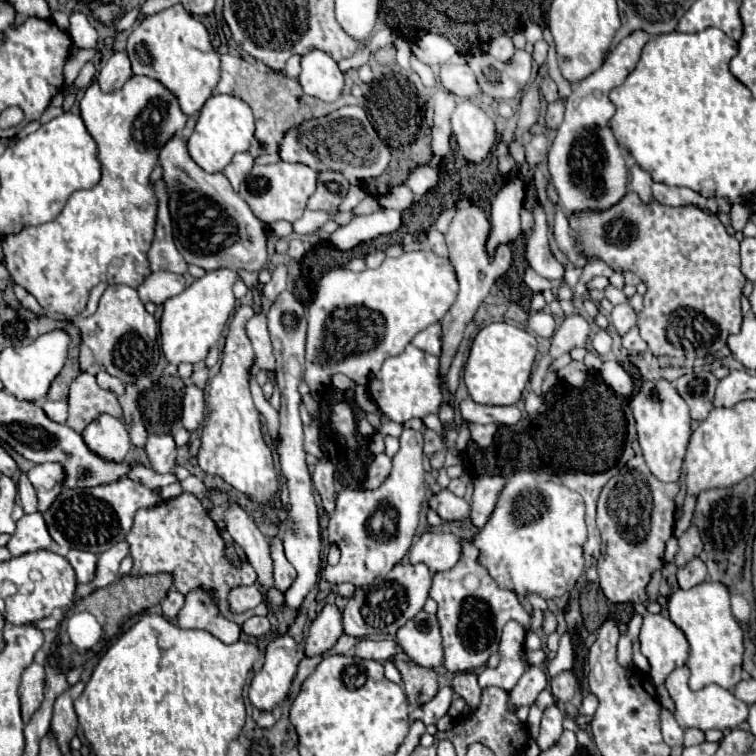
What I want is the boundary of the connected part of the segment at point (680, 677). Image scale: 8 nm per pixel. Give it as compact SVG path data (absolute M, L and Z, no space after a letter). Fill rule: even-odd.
M678 667L674 669L668 677L666 677L666 687L670 691L670 697L674 699L676 703L676 721L678 725L682 725L682 729L688 729L688 727L698 727L702 731L708 731L708 729L734 729L738 727L742 721L746 721L748 717L748 705L740 699L736 699L732 695L732 691L720 687L720 685L708 685L700 691L690 691L688 687L688 667Z

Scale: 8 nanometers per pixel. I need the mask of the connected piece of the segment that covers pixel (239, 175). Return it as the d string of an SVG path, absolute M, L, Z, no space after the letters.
M246 151L238 153L230 161L230 165L224 169L224 175L230 179L230 183L232 183L234 189L238 189L238 185L244 181L244 177L252 169L252 165L254 165L254 157L250 153L246 153Z

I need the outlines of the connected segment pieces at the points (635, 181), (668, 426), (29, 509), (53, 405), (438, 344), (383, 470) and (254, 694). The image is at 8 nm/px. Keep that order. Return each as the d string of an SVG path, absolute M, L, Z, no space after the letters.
M630 161L628 163L628 169L630 169L630 173L632 173L632 181L630 181L630 189L632 191L636 191L638 193L638 197L644 201L644 203L652 203L654 201L654 197L652 197L652 191L650 191L650 187L652 187L652 177L646 173L646 171L642 171L634 161Z
M666 379L646 381L640 391L630 399L630 409L636 419L638 443L642 447L648 469L660 481L678 481L686 447L690 441L690 409L686 401L678 395L676 387Z
M24 473L20 475L20 481L18 481L18 497L20 497L24 513L36 513L38 511L38 499L36 499L34 487L30 485L30 481Z
M44 401L40 405L44 409L44 413L56 421L56 423L64 423L66 421L66 413L68 413L68 403L66 401Z
M434 323L430 327L426 327L424 331L420 331L414 339L412 339L412 345L416 345L418 349L430 353L430 355L440 355L440 349L442 349L442 329L440 329L440 323Z
M376 455L374 461L366 467L364 477L360 481L360 489L376 489L378 485L382 485L382 481L390 475L390 457L388 455Z
M278 635L266 647L266 659L260 673L254 675L250 685L250 701L262 711L272 711L286 699L290 683L296 675L300 655L296 641L290 635Z

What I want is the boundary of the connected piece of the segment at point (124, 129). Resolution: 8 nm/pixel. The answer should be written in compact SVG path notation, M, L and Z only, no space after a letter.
M132 75L126 85L114 93L102 93L100 87L92 83L80 99L80 115L98 147L98 161L102 165L100 183L88 191L72 193L70 201L54 221L24 229L22 233L10 235L6 237L6 241L2 241L2 249L6 255L4 263L10 269L14 283L34 295L46 313L60 313L64 317L76 317L84 311L94 285L106 281L108 285L122 283L136 289L152 273L148 263L148 249L154 239L158 203L154 201L150 173L156 165L158 149L162 149L162 145L174 133L178 133L188 119L186 115L182 115L178 103L174 101L174 95L166 87L158 85L158 81L150 77L138 75Z

